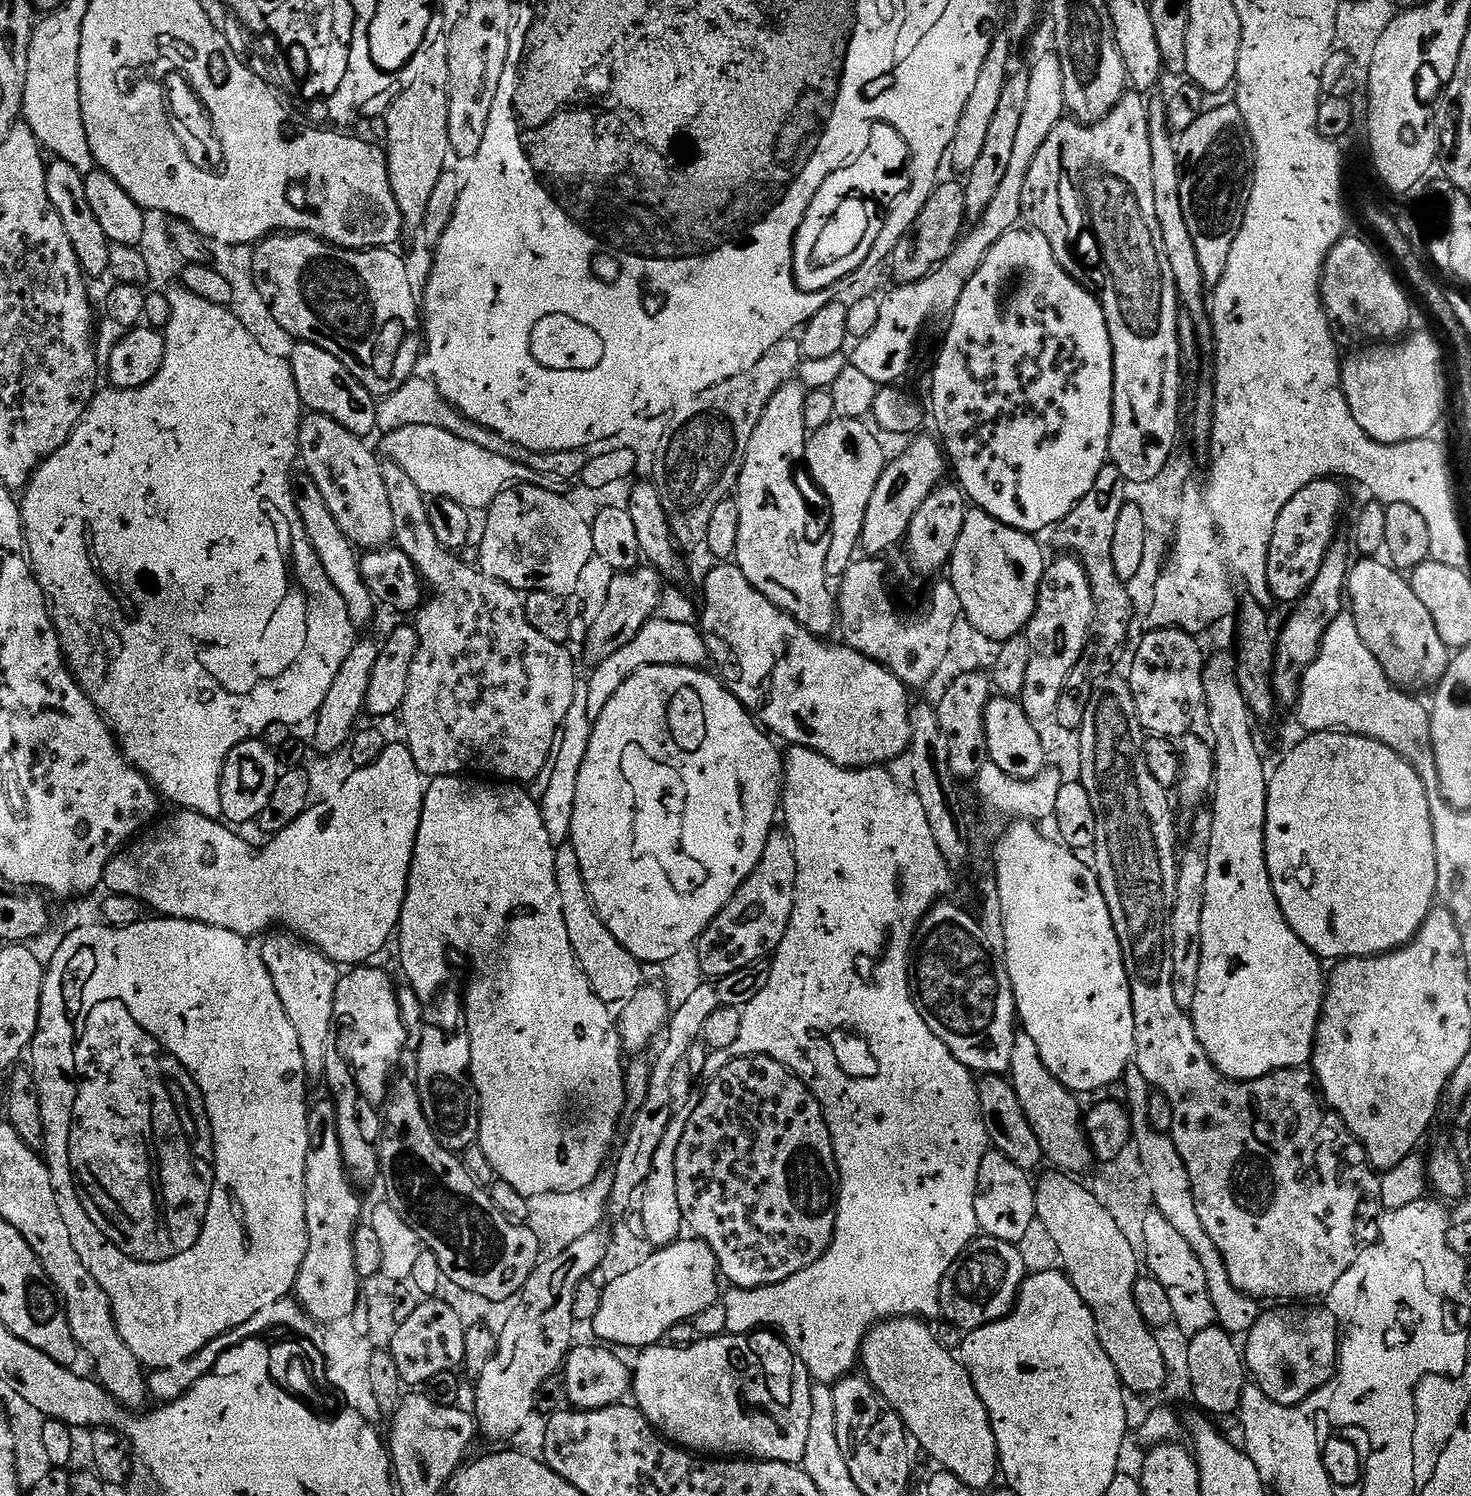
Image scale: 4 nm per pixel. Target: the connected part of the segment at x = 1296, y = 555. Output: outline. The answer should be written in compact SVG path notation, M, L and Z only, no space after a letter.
M1335 479L1315 480L1310 482L1286 506L1282 506L1282 514L1278 514L1278 522L1274 522L1274 534L1268 546L1268 588L1277 601L1295 602L1308 591L1308 585L1316 577L1324 555L1333 543L1332 527L1336 524L1336 511L1344 504L1344 492Z

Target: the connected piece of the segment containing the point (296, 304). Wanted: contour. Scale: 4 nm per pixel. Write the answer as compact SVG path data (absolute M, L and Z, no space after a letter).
M293 232L291 234L274 234L267 240L255 245L253 254L253 276L257 283L258 291L265 298L266 306L273 312L274 318L284 328L289 337L297 336L297 341L313 344L338 358L350 374L361 384L366 391L371 392L377 398L383 398L398 390L417 371L416 363L422 360L422 308L418 303L418 296L412 293L412 276L408 273L408 264L392 248L338 248L334 244L327 244L316 236L309 236L306 232Z

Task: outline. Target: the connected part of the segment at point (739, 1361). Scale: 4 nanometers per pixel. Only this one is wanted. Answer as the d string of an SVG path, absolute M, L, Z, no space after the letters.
M757 1330L747 1336L734 1336L723 1334L708 1339L696 1338L693 1344L685 1348L664 1348L653 1346L645 1348L639 1353L634 1364L631 1391L636 1392L635 1407L652 1423L652 1427L664 1437L665 1440L693 1453L703 1454L708 1458L751 1458L763 1460L774 1464L799 1465L806 1454L806 1434L810 1432L810 1410L812 1409L813 1379L808 1375L808 1367L801 1362L796 1353L788 1347L787 1343L775 1331Z

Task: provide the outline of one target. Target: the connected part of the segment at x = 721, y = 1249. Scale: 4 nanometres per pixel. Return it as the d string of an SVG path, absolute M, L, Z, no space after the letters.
M738 1056L727 1061L729 1064L713 1078L708 1089L703 1089L697 1108L686 1122L682 1140L678 1142L676 1158L678 1205L681 1206L683 1223L693 1228L695 1235L712 1247L716 1256L718 1272L729 1285L737 1288L761 1288L777 1284L802 1270L806 1270L828 1248L836 1229L836 1201L838 1199L838 1173L836 1155L830 1138L824 1110L808 1088L794 1073L789 1072L768 1056Z

